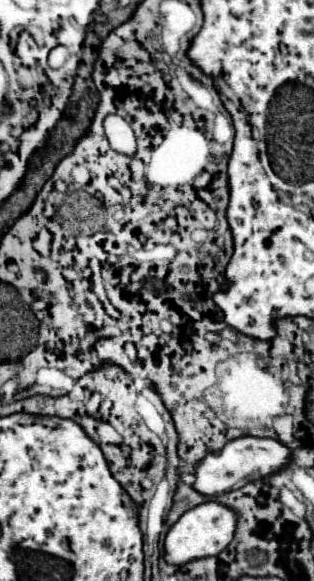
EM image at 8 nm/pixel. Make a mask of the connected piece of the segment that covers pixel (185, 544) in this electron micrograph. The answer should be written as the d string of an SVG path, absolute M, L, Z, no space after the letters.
M203 502L191 510L187 510L177 524L169 530L167 540L165 540L165 560L169 564L187 564L191 560L197 558L207 558L207 556L215 556L221 550L225 550L229 546L229 542L233 540L235 528L237 526L237 512L231 510L229 506L221 504L221 502Z

